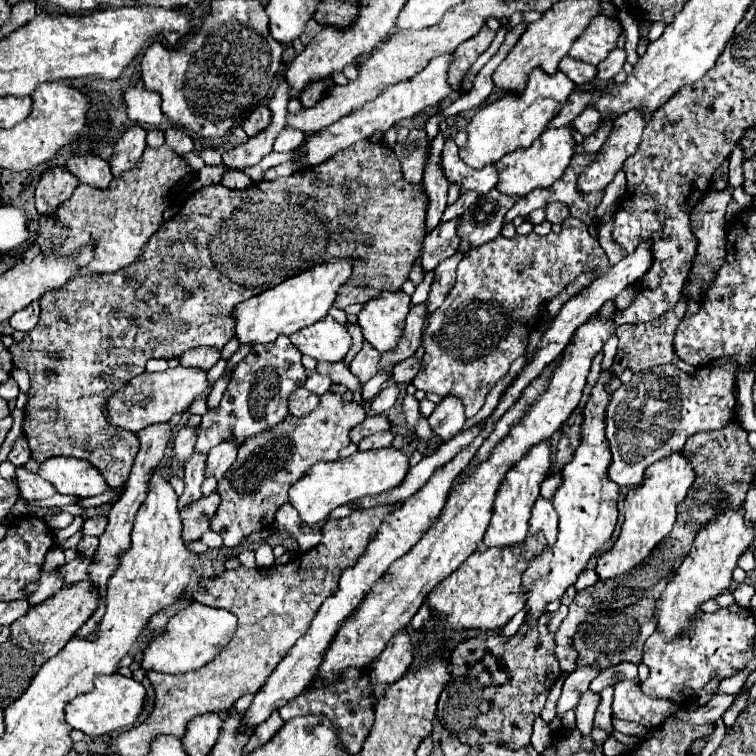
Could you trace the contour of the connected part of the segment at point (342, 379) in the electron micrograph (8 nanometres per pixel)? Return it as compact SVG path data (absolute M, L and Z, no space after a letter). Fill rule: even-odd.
M317 364L317 372L323 376L329 376L337 384L345 384L351 392L357 392L361 388L359 380L343 364Z

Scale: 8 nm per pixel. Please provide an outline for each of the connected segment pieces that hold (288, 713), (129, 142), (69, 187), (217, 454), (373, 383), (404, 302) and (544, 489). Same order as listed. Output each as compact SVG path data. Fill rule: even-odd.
M353 670L353 672L345 672L345 680L333 684L333 688L321 688L321 684L317 684L317 688L305 688L297 698L293 698L291 702L287 702L279 714L281 718L287 722L295 716L305 716L305 714L323 714L329 716L329 720L333 720L333 724L337 722L341 728L341 738L345 740L345 748L349 748L349 752L357 754L369 734L369 728L373 724L373 712L371 712L371 684L369 684L369 672L367 670Z
M129 128L115 144L115 152L109 158L111 164L111 172L113 176L121 176L127 170L137 168L137 164L141 162L143 150L147 148L145 144L145 130L143 128Z
M53 168L45 172L37 184L35 206L41 216L53 216L65 200L73 196L77 188L77 178L67 172L67 168Z
M227 440L221 442L219 446L215 446L209 452L207 464L205 464L205 474L211 474L211 476L217 478L217 482L221 482L225 478L225 472L235 462L235 456L237 456L237 446L229 444Z
M383 369L379 370L379 374L363 386L363 400L373 398L373 396L383 388L383 384L385 384L385 382L389 382L389 376L391 376L391 373Z
M383 292L377 300L365 304L359 312L357 324L363 330L365 340L385 354L395 350L405 328L405 318L411 308L411 298L403 292Z
M559 474L549 476L549 478L543 482L543 486L541 486L541 496L551 498L551 496L553 496L553 492L555 492L555 488L559 486L559 482L561 482L561 476L559 476Z

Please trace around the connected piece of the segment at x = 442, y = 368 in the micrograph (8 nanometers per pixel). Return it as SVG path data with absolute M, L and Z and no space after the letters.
M567 218L559 234L537 236L535 232L525 236L497 236L489 244L469 248L459 262L457 282L447 294L441 308L433 314L427 314L427 328L423 332L423 348L425 356L421 360L421 370L413 378L413 386L417 390L435 392L441 396L457 396L465 406L465 416L473 418L485 404L485 396L489 390L507 376L509 366L517 356L525 352L529 342L529 332L537 318L541 316L545 304L557 298L569 284L573 284L581 274L597 272L603 276L609 272L609 260L599 242L589 234L587 224L577 218Z

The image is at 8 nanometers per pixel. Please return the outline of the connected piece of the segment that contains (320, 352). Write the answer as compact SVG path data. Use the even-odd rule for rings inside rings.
M325 316L289 338L301 354L311 356L317 362L341 362L351 348L351 334L331 316Z

